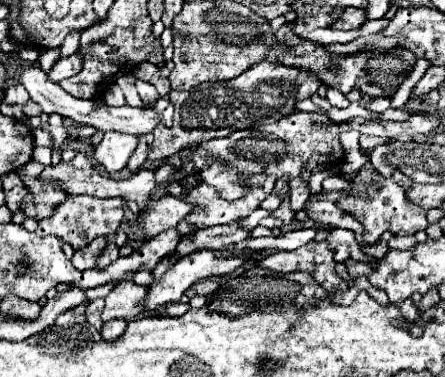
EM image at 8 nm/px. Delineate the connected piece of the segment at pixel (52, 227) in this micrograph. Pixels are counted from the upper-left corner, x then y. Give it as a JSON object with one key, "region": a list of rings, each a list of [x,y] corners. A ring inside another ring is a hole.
{"region":[[[70,195],[68,201],[64,201],[64,205],[56,207],[56,215],[52,219],[40,221],[40,227],[36,229],[36,233],[56,235],[58,239],[70,243],[74,249],[82,249],[92,239],[96,239],[98,235],[116,233],[118,225],[122,223],[122,215],[124,215],[124,211],[122,211],[122,199],[120,197],[98,199],[98,197],[90,197],[90,195]]]}

